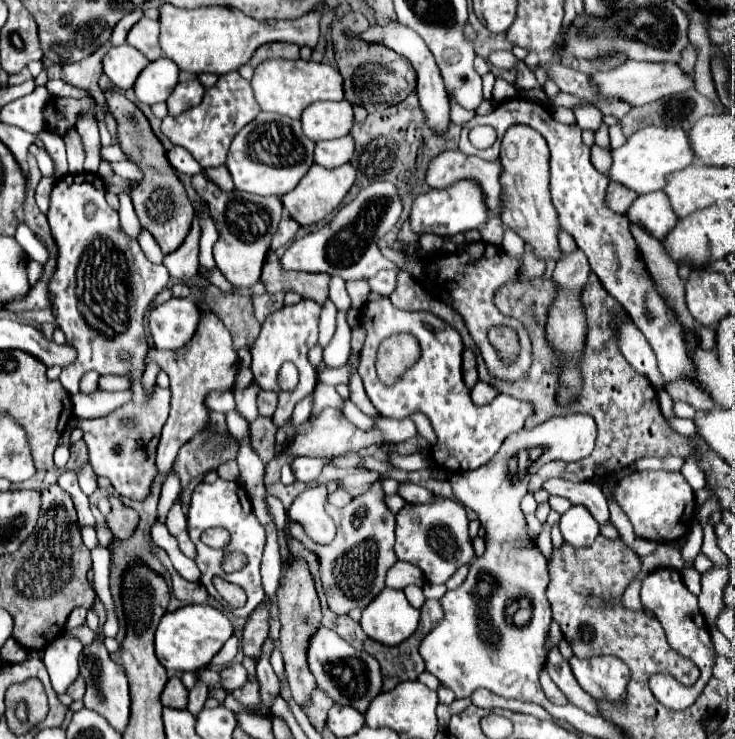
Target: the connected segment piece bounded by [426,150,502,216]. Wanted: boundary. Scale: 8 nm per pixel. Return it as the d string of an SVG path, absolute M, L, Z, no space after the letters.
M460 150L442 152L430 162L426 182L432 188L450 188L458 180L474 180L484 192L490 216L502 214L502 166L500 162L486 162L476 156L464 156Z

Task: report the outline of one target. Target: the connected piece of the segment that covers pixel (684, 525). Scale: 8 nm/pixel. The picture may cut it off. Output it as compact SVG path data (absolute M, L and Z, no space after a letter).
M634 470L632 474L626 474L616 490L614 498L622 512L632 522L634 532L637 536L657 542L675 542L684 537L688 532L688 520L694 516L694 490L686 482L686 478L680 472L640 472Z

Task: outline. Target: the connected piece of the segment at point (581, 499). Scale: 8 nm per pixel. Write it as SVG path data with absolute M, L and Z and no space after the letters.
M548 480L544 484L544 490L548 490L552 496L564 496L572 504L582 504L588 508L588 512L596 518L598 524L604 524L610 518L608 502L600 486L592 482L568 482L568 480Z

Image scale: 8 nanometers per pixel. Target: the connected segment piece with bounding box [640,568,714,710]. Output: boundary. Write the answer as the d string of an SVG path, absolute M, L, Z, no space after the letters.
M658 569L650 572L644 580L642 580L642 588L640 588L640 600L644 604L644 608L648 612L652 612L660 621L666 636L674 638L674 650L680 652L682 656L694 656L694 664L700 670L700 678L696 680L696 684L690 686L690 692L684 692L684 700L678 702L678 706L684 710L688 706L694 704L694 700L698 698L698 694L702 692L702 688L706 686L706 682L712 676L712 654L714 654L714 646L712 640L708 638L708 626L704 616L700 614L698 608L698 600L696 596L692 596L688 592L688 588L684 586L680 572L674 569Z

